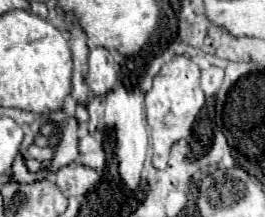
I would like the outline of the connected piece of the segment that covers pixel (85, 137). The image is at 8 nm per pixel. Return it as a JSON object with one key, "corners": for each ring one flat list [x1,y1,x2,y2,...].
{"corners":[[83,133,79,139,79,157,77,161,85,167,101,171,105,167,105,153,99,141,95,141,89,133]]}

